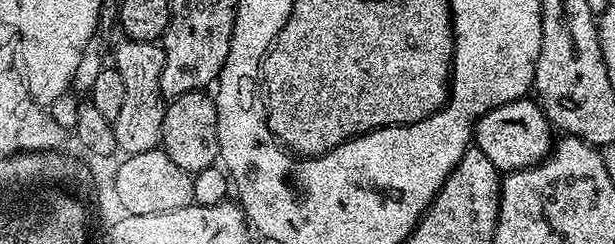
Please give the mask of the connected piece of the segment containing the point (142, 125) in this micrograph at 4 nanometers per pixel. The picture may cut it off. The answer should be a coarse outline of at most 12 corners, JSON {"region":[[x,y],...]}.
{"region":[[126,39],[115,66],[123,110],[111,123],[134,156],[161,142],[167,98],[159,90],[165,50]]}

